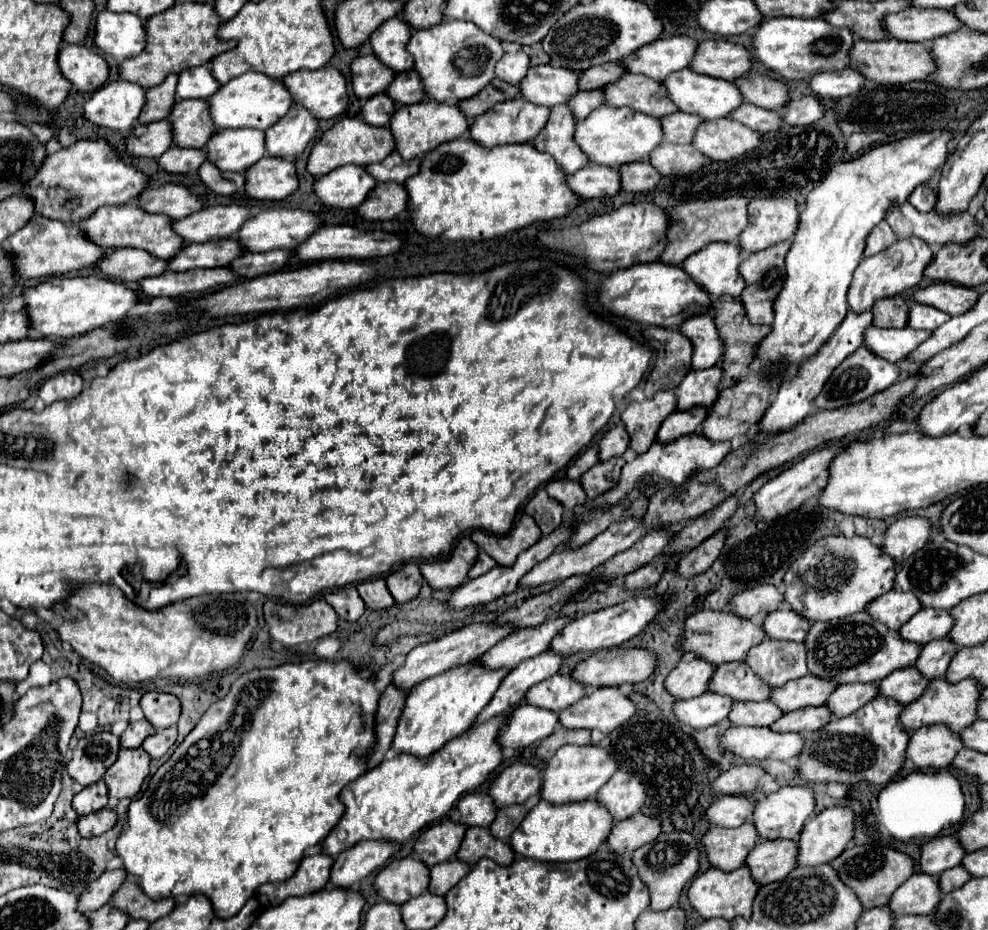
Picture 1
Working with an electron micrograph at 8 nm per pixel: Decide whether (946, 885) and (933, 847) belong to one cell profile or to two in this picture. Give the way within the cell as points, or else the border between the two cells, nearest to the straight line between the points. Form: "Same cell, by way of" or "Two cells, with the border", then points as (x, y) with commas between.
Two cells, with the border (936, 877), (945, 870), (955, 868), (955, 866), (961, 865)

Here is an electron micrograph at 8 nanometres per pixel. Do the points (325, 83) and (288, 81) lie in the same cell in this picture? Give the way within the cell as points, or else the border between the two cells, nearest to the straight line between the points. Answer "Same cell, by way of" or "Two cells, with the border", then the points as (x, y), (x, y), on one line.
Same cell, by way of (300, 91)

